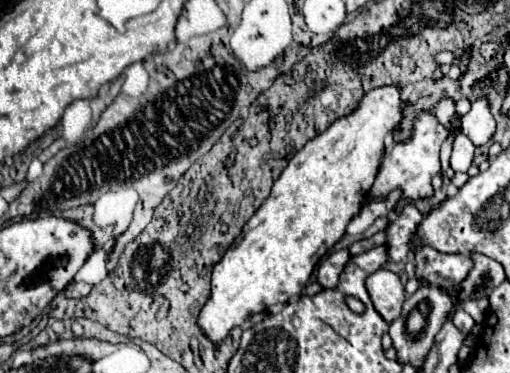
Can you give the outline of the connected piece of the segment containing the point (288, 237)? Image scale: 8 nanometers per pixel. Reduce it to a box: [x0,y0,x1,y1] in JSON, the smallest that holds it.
[198,85,402,341]

